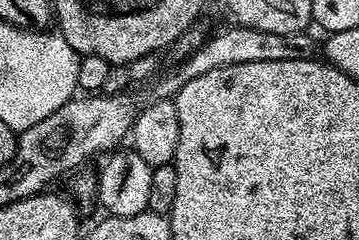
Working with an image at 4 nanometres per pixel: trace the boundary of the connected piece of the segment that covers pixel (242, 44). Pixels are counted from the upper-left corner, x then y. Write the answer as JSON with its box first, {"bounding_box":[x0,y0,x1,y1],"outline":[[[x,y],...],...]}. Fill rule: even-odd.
{"bounding_box":[152,25,318,99],"outline":[[[231,25],[225,31],[205,40],[199,50],[187,56],[178,67],[166,75],[159,76],[152,84],[152,99],[172,99],[186,85],[186,81],[194,81],[194,77],[202,77],[202,73],[210,73],[213,69],[226,69],[226,65],[246,65],[246,61],[290,61],[291,59],[311,59],[317,54],[318,43],[311,39],[311,34],[298,33],[266,33],[262,29],[250,29],[239,25]]]}

